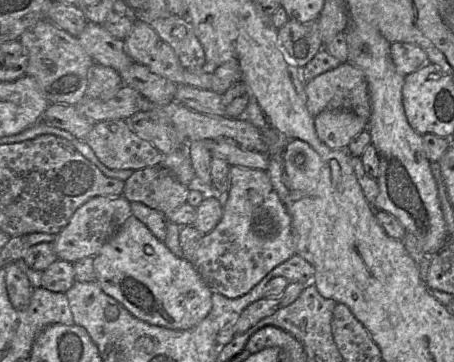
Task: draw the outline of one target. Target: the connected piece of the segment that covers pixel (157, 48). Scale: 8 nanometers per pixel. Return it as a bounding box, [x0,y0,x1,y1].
[123,19,212,90]

